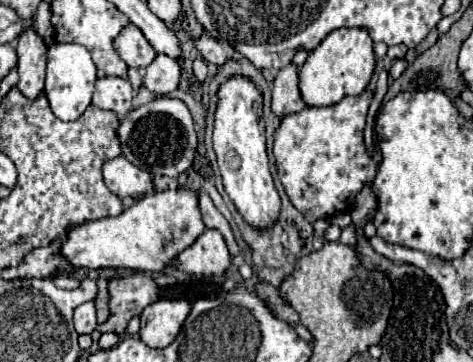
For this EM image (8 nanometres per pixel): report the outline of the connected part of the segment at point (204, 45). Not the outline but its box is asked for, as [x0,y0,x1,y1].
[194,35,228,65]

